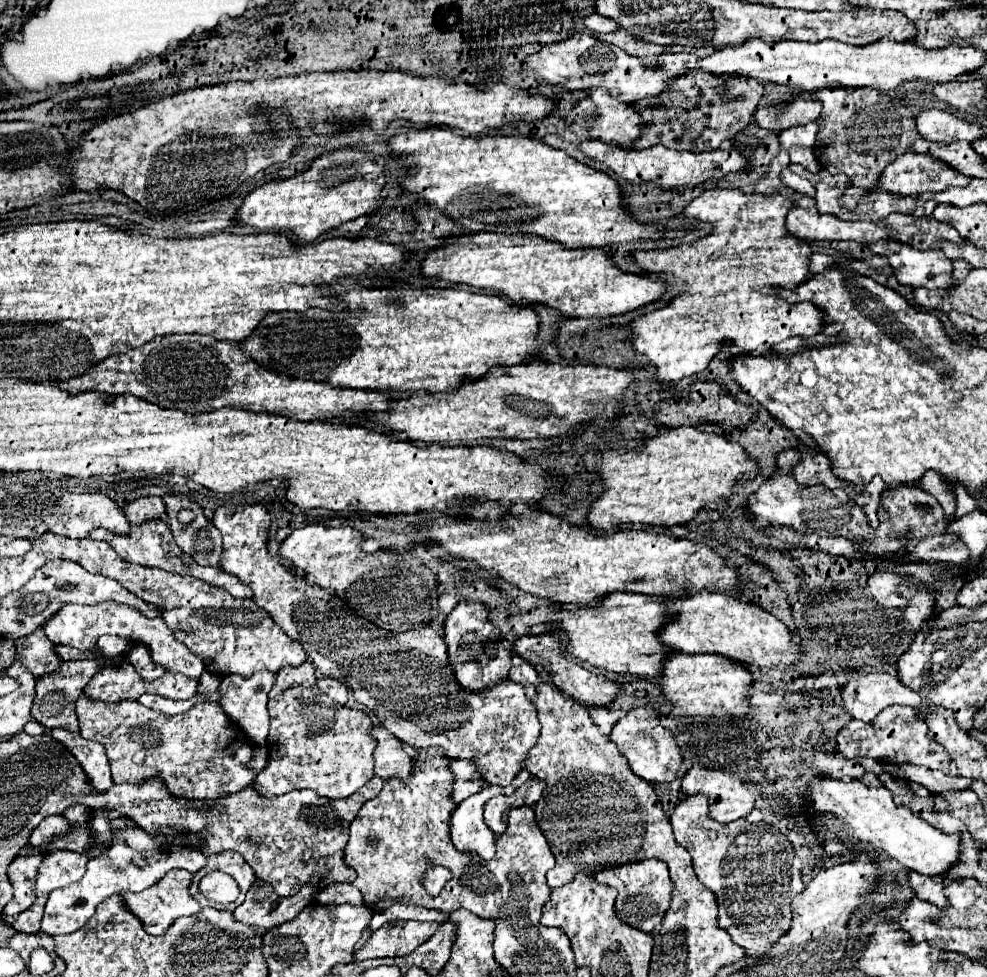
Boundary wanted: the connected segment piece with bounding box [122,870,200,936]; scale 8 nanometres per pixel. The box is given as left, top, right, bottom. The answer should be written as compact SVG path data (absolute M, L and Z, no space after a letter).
M172 870L168 872L158 884L154 884L152 888L148 888L146 892L122 892L122 898L128 906L128 910L140 918L140 922L144 924L144 930L148 934L164 934L168 930L168 926L180 918L180 916L192 916L200 910L200 904L190 896L190 884L192 884L192 874L186 870Z

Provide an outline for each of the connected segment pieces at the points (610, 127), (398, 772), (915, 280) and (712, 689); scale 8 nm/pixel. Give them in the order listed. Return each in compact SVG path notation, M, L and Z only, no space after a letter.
M590 88L588 96L600 112L600 122L592 128L592 138L632 150L634 142L644 136L646 120L632 106L612 98L604 88Z
M382 726L372 728L372 738L378 742L374 750L374 772L382 780L402 778L402 782L408 782L412 776L412 756L408 756L404 744Z
M882 240L870 250L884 254L902 286L910 288L952 288L952 262L942 250L918 250L908 244Z
M674 652L666 658L662 678L660 678L662 694L672 702L672 718L678 716L732 716L742 718L750 714L750 688L754 684L754 676L742 664L728 660L718 654L682 654Z

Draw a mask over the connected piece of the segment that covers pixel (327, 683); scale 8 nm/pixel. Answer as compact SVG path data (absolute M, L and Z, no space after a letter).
M320 678L318 688L342 706L348 702L348 688L344 684L340 684L336 678Z

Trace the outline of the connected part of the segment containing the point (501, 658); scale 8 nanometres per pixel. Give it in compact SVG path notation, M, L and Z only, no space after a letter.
M462 600L446 618L446 644L450 654L450 664L456 672L458 682L470 690L480 692L492 688L494 684L508 678L508 670L512 666L512 652L502 644L504 636L498 626L490 622L490 608L478 600Z

